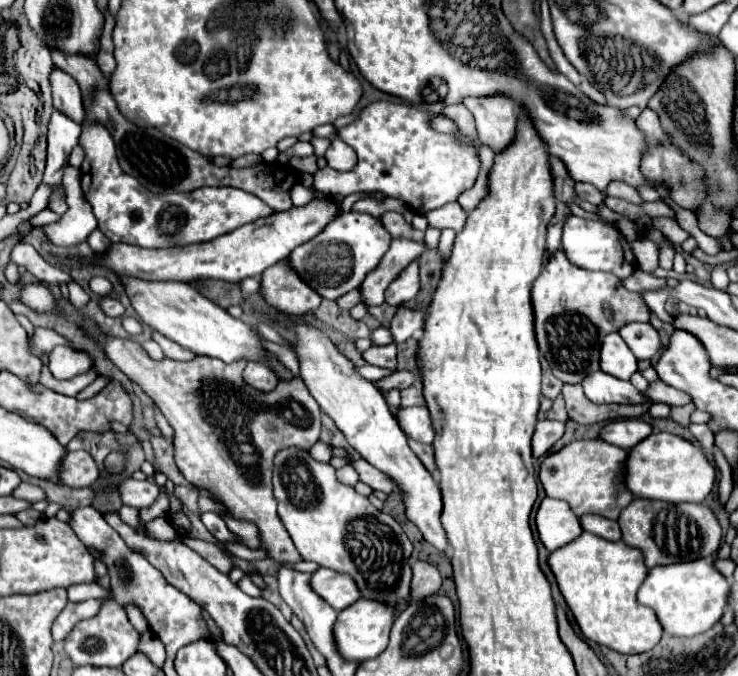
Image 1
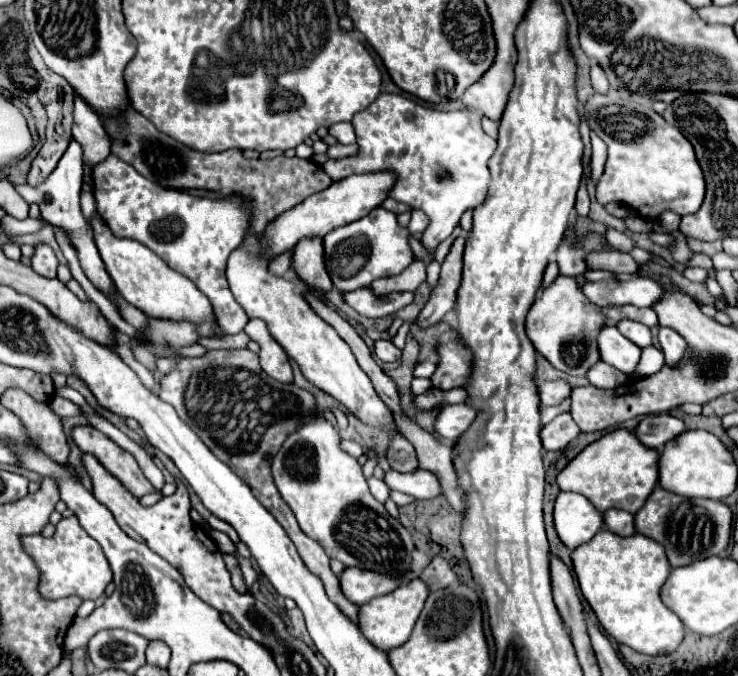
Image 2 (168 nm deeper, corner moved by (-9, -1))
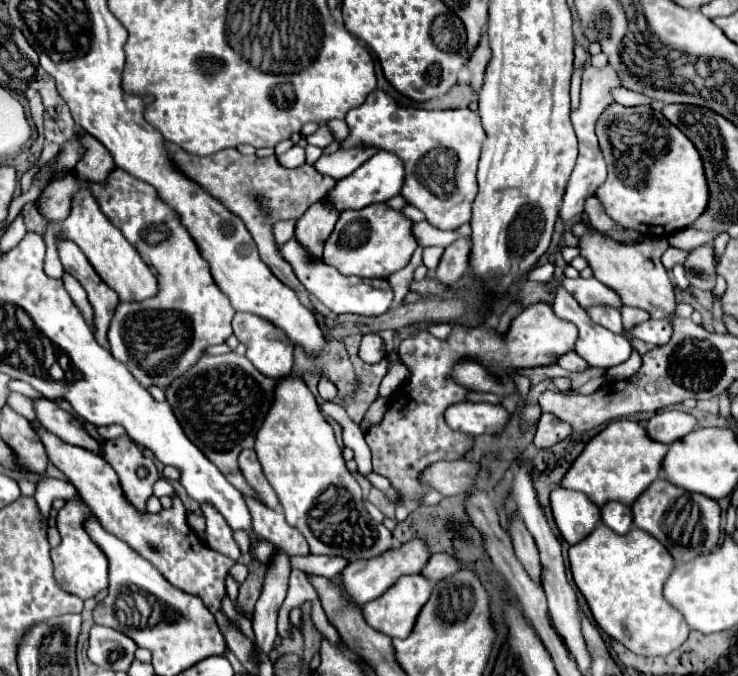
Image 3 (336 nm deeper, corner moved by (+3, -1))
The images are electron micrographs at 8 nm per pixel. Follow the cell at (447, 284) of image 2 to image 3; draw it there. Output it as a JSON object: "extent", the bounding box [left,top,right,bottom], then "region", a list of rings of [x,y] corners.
{"extent":[436,237,470,287],"region":[[[460,237],[452,245],[448,245],[436,269],[436,279],[446,287],[454,285],[468,269],[468,253],[470,253],[468,239]]]}

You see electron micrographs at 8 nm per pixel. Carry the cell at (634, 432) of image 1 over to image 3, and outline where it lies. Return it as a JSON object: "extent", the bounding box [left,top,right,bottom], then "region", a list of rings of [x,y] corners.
{"extent":[646,411,696,445],"region":[[[664,411],[656,413],[654,417],[648,419],[646,423],[646,433],[650,439],[670,445],[672,441],[678,441],[680,437],[688,435],[694,431],[696,421],[690,413],[686,411]]]}

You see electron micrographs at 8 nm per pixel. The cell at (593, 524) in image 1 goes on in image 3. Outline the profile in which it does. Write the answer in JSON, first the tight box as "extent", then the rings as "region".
{"extent":[602,501,632,535],"region":[[[616,501],[606,503],[602,507],[602,523],[608,525],[618,535],[624,535],[632,529],[632,511],[626,505],[618,505]]]}

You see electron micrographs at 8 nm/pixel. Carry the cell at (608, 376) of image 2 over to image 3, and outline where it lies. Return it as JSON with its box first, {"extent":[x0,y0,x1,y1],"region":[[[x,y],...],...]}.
{"extent":[558,351,588,371],"region":[[[574,351],[564,353],[564,357],[560,357],[558,365],[568,369],[568,371],[586,371],[588,369],[588,363],[582,357],[578,357],[578,353],[574,353]]]}

